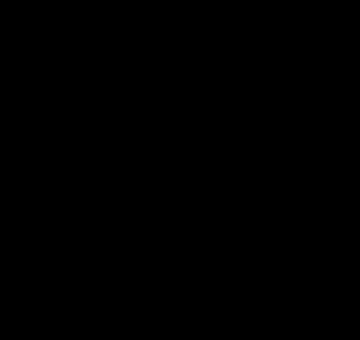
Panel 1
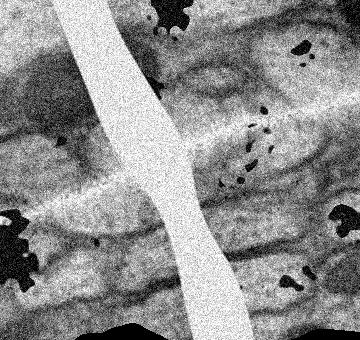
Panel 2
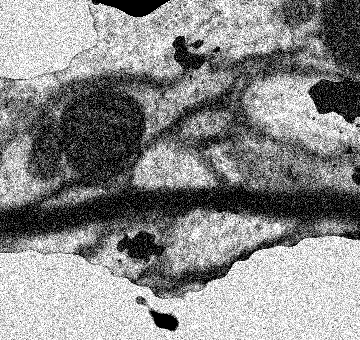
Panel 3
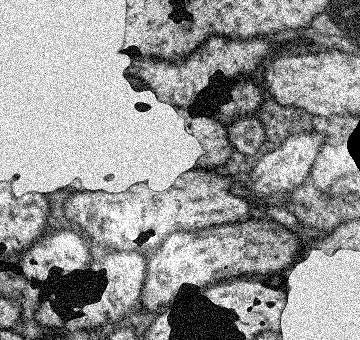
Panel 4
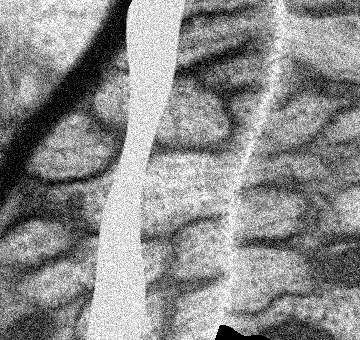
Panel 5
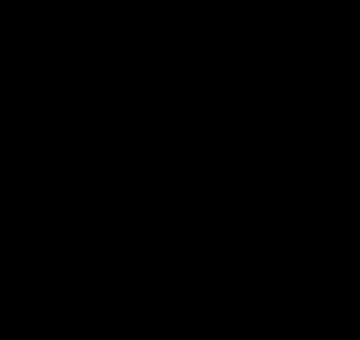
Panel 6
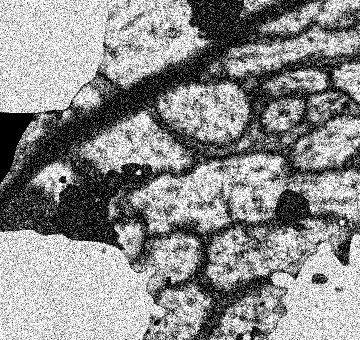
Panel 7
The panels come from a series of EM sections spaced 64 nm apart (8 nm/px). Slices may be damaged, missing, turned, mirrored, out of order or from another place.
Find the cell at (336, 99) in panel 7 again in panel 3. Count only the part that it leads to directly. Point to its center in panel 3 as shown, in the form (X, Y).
(271, 160)

